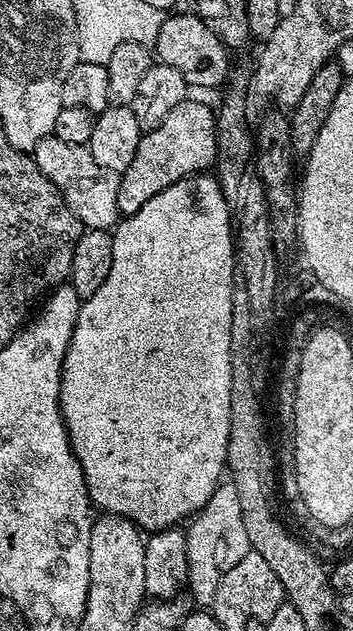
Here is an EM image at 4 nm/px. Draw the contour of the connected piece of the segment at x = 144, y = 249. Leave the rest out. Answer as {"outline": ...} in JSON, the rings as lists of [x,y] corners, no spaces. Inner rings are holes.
{"outline":[[[207,172],[197,173],[158,191],[158,195],[142,203],[138,211],[127,214],[115,226],[112,242],[114,263],[110,263],[110,275],[106,275],[106,283],[102,283],[94,295],[81,300],[78,319],[70,335],[60,372],[60,414],[68,432],[68,442],[72,444],[72,451],[84,472],[89,502],[95,508],[97,505],[101,514],[124,517],[144,531],[159,531],[179,526],[183,517],[188,519],[199,513],[226,473],[230,435],[232,273],[234,277],[238,265],[234,244],[234,213],[215,176]]]}

